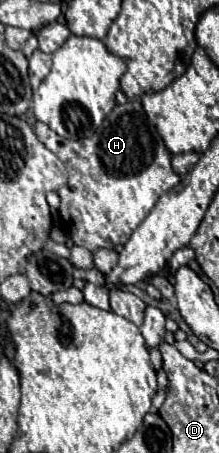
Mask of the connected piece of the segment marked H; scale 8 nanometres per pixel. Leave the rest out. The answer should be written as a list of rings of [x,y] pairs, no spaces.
[[[130,99],[124,105],[116,105],[112,113],[104,119],[102,129],[86,139],[64,139],[58,133],[54,133],[48,125],[36,123],[36,135],[38,139],[66,165],[68,169],[68,187],[66,191],[60,191],[60,217],[64,223],[66,233],[72,237],[76,245],[88,247],[88,251],[96,251],[100,247],[114,249],[116,245],[124,245],[132,231],[144,221],[144,217],[150,213],[150,209],[156,205],[160,195],[170,191],[174,185],[180,183],[180,177],[172,171],[170,159],[172,153],[166,149],[164,141],[156,133],[154,125],[148,121],[140,99]]]

